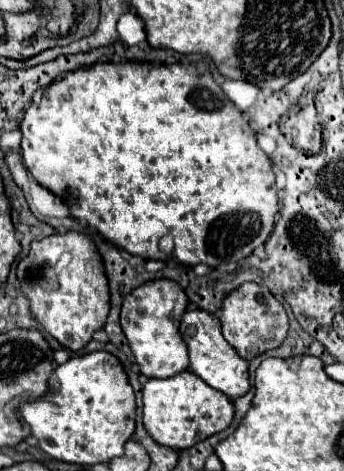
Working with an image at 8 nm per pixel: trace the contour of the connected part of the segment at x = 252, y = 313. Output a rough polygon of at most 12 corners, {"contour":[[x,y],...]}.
{"contour":[[245,282],[219,320],[239,356],[281,346],[289,320],[267,288]]}

